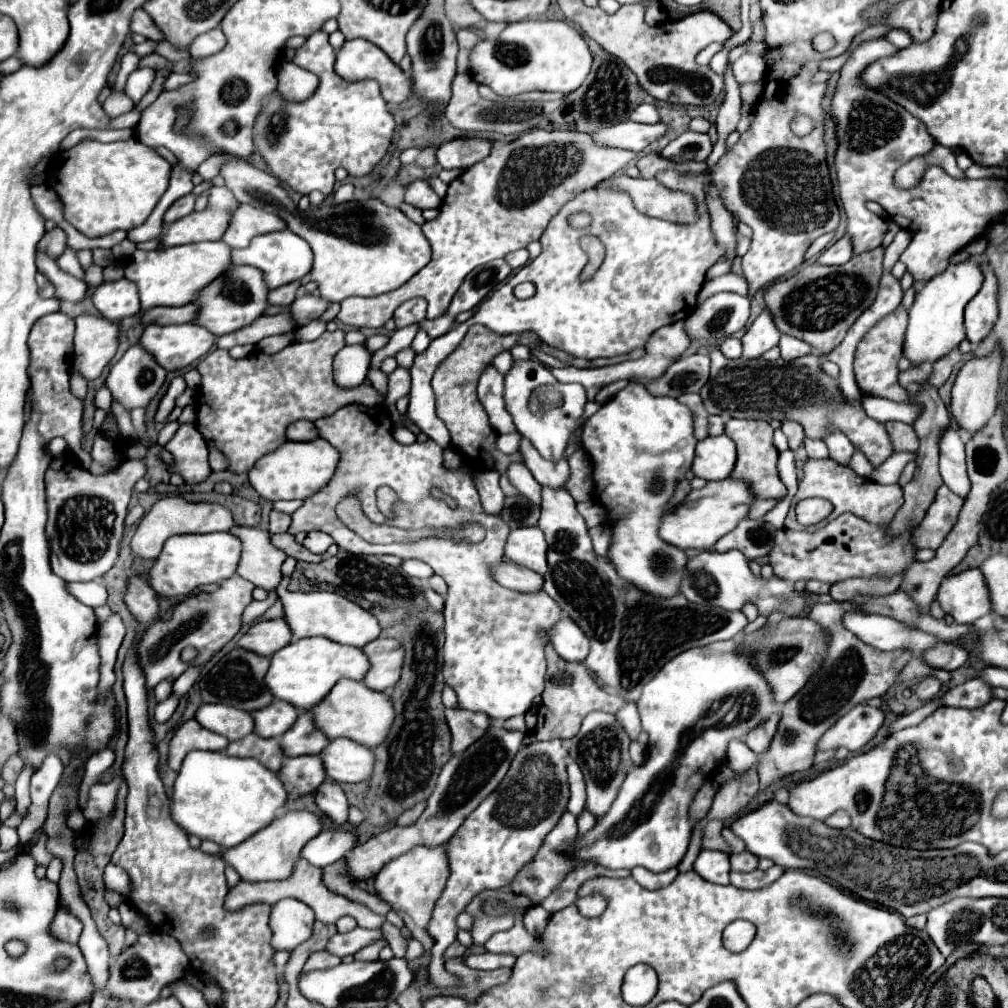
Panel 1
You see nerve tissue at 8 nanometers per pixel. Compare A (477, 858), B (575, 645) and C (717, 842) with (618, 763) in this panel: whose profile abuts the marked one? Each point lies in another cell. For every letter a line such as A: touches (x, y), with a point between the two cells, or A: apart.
A: touches (568, 751)
B: apart
C: apart

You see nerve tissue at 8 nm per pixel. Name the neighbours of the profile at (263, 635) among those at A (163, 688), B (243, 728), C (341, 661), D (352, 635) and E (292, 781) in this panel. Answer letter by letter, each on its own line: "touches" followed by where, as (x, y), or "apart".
A: apart
B: apart
C: touches (281, 648)
D: touches (289, 627)
E: apart

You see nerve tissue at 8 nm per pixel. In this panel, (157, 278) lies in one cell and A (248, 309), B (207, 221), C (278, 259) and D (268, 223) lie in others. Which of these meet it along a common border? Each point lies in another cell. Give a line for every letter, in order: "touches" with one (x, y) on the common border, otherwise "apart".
A: touches (211, 282)
B: touches (189, 243)
C: touches (231, 257)
D: touches (227, 243)

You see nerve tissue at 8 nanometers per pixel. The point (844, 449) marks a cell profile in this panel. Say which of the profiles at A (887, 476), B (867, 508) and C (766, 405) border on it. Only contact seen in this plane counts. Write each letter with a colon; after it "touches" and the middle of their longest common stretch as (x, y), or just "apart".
A: apart
B: touches (837, 463)
C: touches (843, 434)

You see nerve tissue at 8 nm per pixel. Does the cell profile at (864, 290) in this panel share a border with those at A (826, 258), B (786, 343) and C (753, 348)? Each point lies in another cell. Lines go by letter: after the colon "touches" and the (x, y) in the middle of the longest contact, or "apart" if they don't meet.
A: touches (833, 264)
B: touches (802, 339)
C: touches (774, 320)

